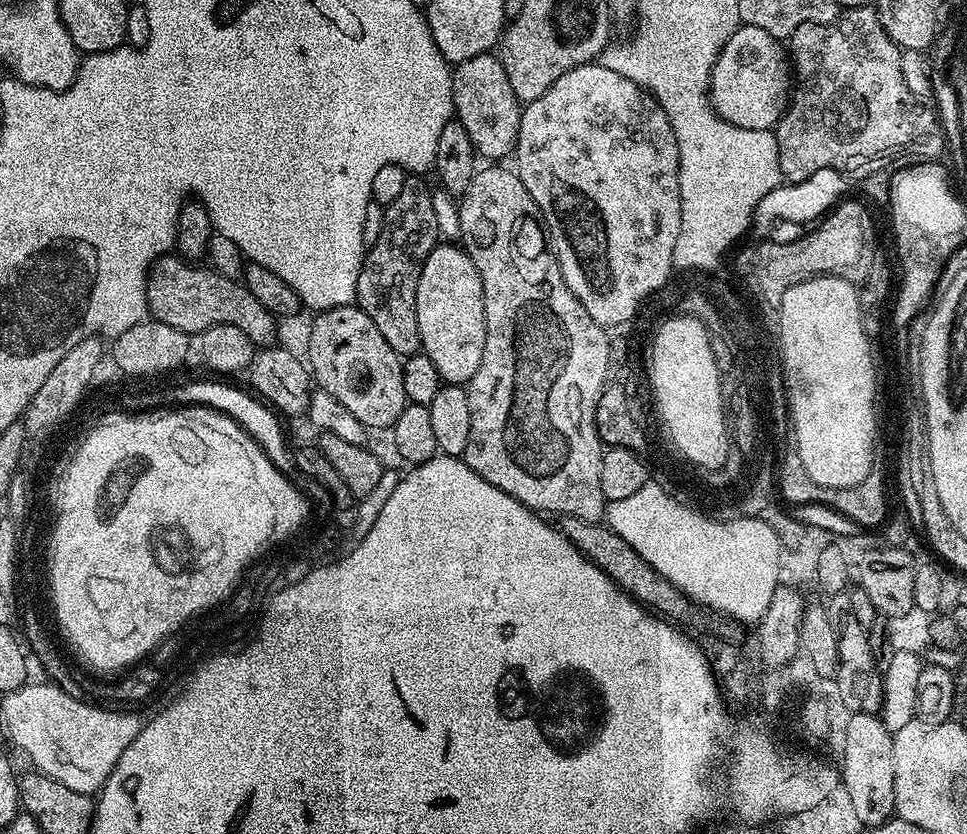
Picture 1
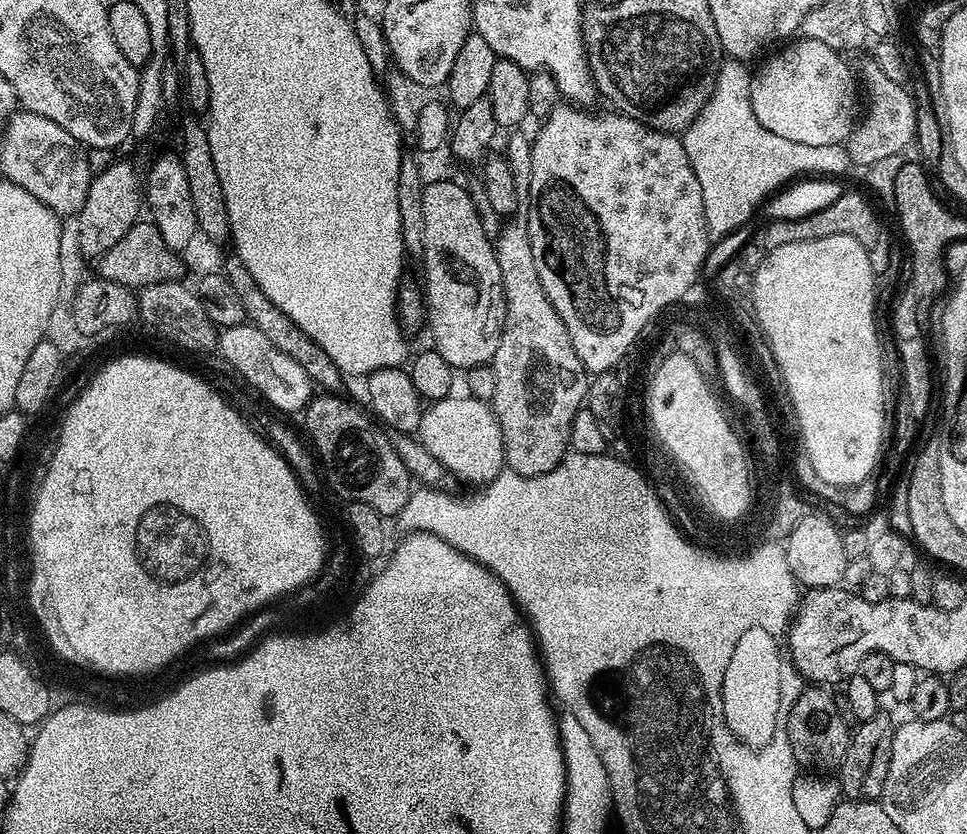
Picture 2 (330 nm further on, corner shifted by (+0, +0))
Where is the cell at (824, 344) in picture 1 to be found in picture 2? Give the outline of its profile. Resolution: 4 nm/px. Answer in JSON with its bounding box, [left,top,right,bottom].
[753,234,884,486]

